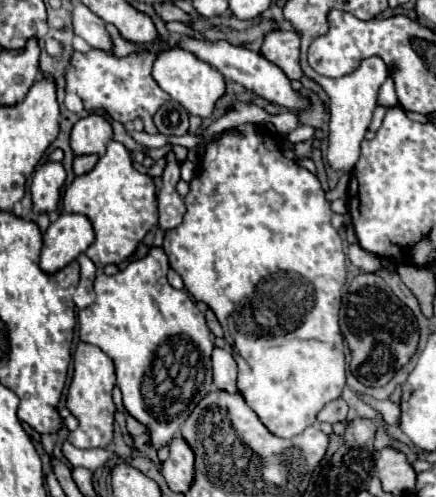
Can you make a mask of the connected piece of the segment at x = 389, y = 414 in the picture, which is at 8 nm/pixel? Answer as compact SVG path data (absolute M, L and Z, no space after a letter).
M364 395L363 402L370 405L377 412L381 413L384 422L388 425L398 424L400 419L400 405L388 401L379 401L369 395Z

